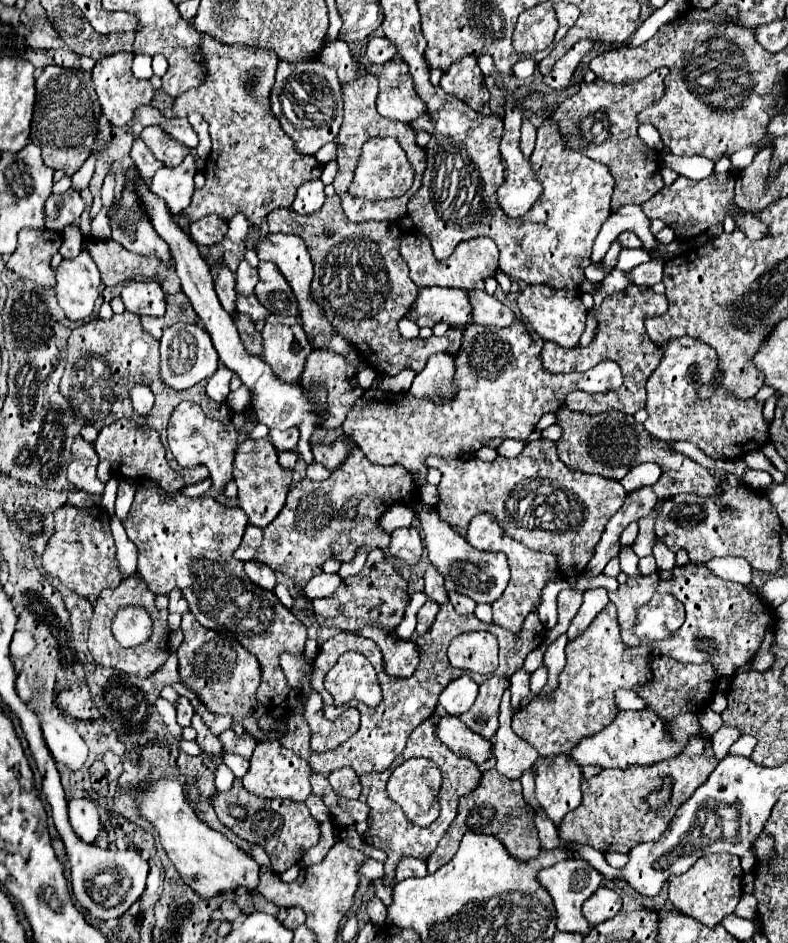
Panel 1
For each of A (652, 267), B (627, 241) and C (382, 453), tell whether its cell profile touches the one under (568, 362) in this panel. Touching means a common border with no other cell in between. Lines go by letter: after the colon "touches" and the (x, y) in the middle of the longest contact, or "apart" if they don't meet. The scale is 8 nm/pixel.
A: touches (642, 285)
B: apart
C: touches (583, 371)

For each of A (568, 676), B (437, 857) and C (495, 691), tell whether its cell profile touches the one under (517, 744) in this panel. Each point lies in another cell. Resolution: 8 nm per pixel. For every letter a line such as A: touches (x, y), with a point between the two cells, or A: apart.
A: touches (522, 738)
B: touches (505, 775)
C: touches (499, 713)

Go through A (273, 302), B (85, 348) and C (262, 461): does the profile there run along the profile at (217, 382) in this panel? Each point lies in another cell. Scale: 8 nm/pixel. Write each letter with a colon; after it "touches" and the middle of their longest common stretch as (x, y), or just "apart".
A: apart
B: touches (211, 397)
C: apart

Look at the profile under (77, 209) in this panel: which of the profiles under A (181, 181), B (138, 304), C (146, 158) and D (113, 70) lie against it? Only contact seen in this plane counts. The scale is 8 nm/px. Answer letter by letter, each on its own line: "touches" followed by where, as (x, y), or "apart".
A: apart
B: apart
C: apart
D: apart

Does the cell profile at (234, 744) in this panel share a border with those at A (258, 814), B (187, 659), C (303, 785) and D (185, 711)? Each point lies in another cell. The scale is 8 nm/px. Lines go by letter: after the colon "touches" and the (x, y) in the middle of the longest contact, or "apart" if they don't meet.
A: apart
B: touches (252, 736)
C: touches (252, 751)
D: apart

